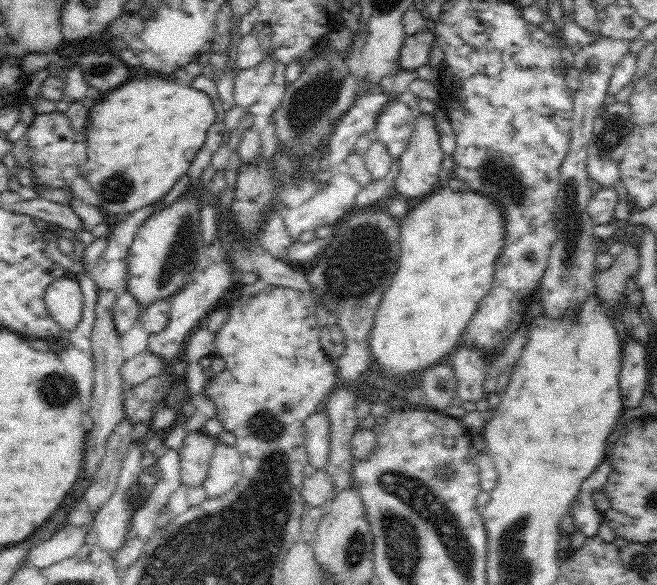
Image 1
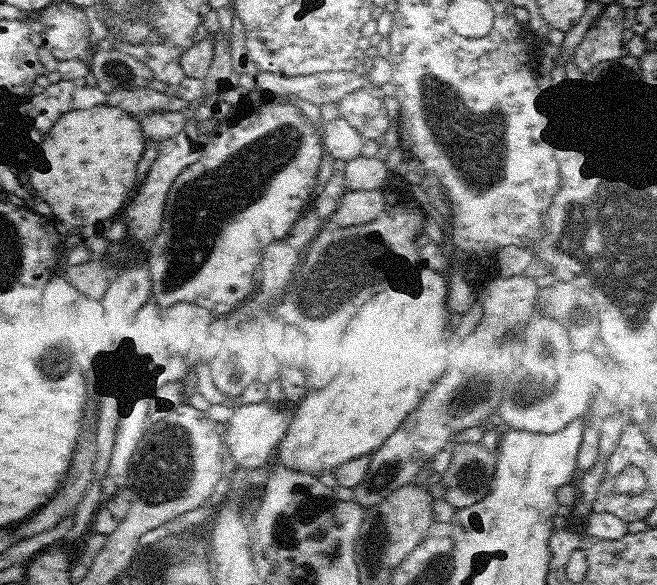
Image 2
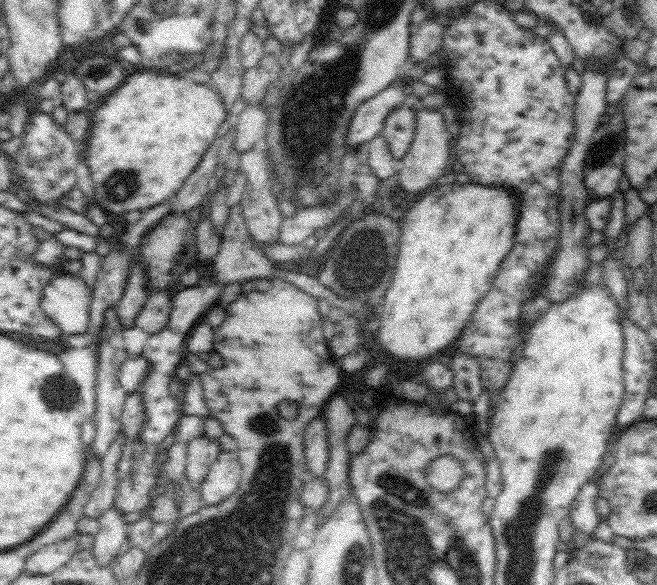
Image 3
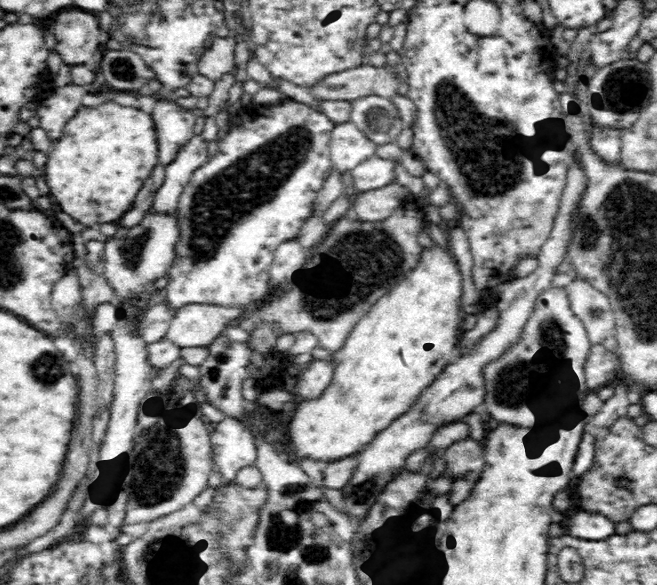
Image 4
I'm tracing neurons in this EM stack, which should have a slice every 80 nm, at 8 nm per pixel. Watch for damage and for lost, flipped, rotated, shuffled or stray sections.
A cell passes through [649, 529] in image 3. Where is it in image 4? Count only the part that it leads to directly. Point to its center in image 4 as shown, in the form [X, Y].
[623, 457]

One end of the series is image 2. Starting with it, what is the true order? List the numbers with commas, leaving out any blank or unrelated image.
2, 4, 1, 3

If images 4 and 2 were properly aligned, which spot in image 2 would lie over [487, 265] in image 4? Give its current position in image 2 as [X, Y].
[478, 264]

